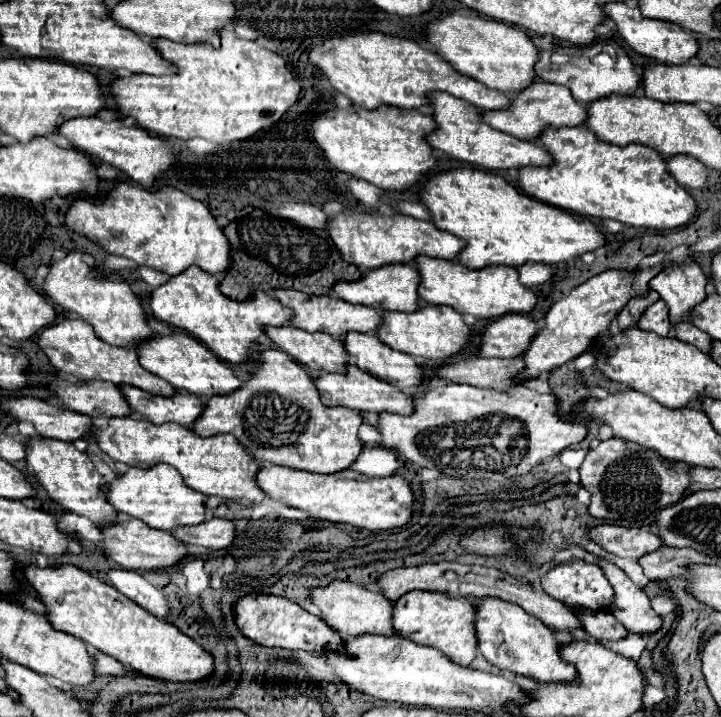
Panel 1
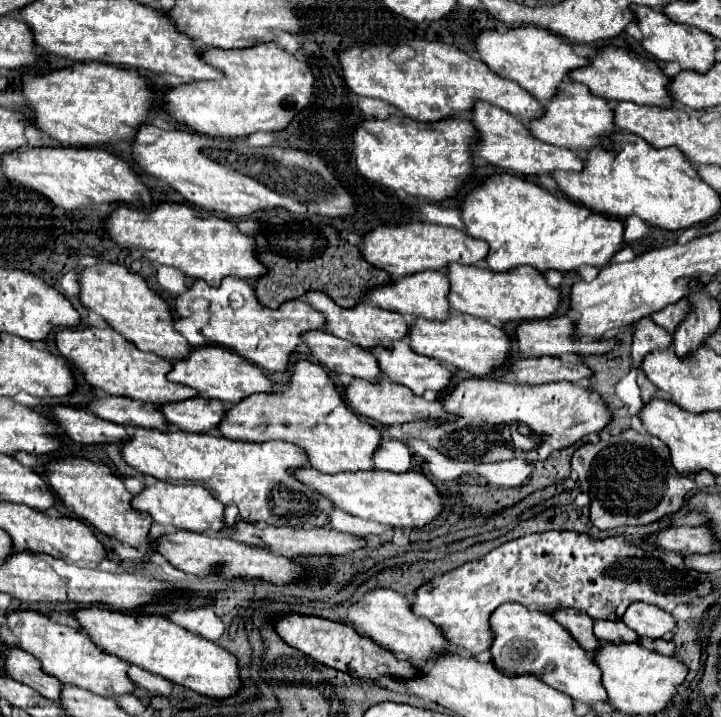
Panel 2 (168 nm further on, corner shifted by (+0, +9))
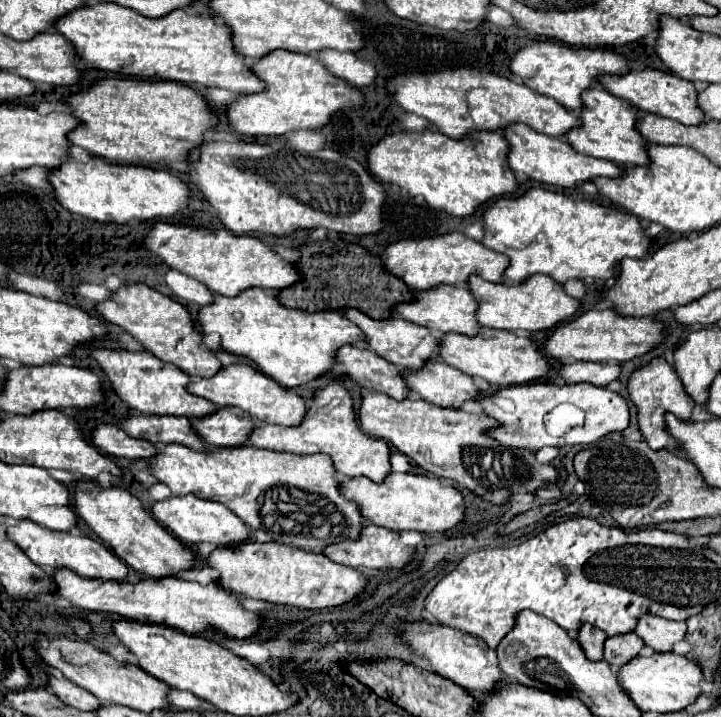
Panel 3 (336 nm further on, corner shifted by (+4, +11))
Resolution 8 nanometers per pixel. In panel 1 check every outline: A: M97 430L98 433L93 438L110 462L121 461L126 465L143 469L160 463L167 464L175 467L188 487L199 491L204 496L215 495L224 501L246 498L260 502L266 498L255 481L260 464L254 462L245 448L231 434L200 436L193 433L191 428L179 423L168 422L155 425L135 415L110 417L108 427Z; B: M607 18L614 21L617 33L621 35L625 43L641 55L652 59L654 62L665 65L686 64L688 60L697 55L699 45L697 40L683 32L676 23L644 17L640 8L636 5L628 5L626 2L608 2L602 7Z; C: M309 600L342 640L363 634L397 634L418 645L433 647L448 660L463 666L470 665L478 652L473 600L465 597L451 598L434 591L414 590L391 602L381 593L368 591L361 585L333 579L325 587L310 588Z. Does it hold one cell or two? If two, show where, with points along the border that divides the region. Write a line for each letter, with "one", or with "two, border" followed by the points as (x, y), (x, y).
A: one
B: one
C: two, border (393, 602), (391, 627), (395, 633)

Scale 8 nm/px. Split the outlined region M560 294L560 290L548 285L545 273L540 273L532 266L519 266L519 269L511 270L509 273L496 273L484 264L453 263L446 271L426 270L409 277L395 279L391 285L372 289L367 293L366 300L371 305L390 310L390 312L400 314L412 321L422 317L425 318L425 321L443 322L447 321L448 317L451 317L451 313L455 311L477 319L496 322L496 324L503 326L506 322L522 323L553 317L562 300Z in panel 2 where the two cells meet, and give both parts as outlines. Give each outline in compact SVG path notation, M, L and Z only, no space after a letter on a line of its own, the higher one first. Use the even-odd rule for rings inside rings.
M453 263L446 273L451 281L449 304L452 312L496 322L501 326L506 322L522 323L551 318L562 300L560 290L548 285L545 273L540 273L528 265L519 266L519 269L511 270L509 273L496 273L484 264Z
M426 270L409 277L395 279L391 285L372 289L367 293L366 300L371 305L390 310L412 321L422 317L425 318L425 321L443 322L447 321L452 313L449 293L451 293L451 281L446 271Z

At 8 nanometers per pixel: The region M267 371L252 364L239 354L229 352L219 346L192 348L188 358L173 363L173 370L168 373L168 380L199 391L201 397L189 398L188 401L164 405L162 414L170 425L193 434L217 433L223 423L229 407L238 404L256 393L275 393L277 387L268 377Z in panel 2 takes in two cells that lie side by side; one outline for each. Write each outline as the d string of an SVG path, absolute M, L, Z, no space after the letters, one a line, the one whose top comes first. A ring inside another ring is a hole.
M219 346L192 348L188 358L173 363L168 380L199 391L201 397L220 400L231 406L256 393L275 393L277 387L268 377L267 371L252 364L239 354L229 352Z
M197 397L164 405L161 411L170 425L182 429L183 432L208 434L218 432L229 407L220 400Z

